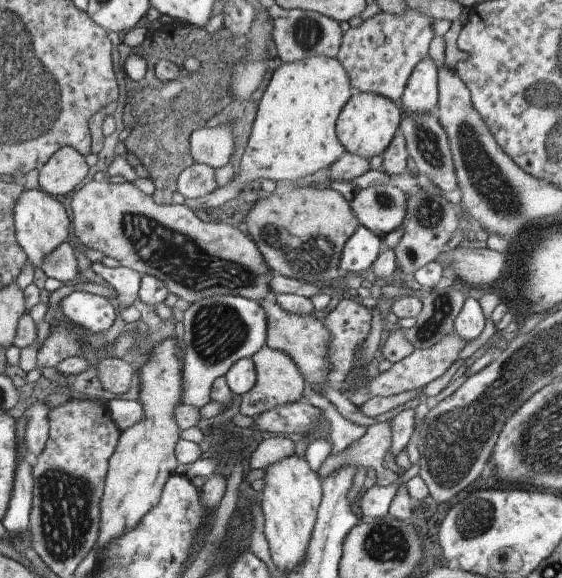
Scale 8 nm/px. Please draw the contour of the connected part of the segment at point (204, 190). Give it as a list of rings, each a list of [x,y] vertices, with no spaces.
[[[193,163],[182,169],[175,187],[184,199],[199,199],[218,188],[212,167],[205,163]]]

